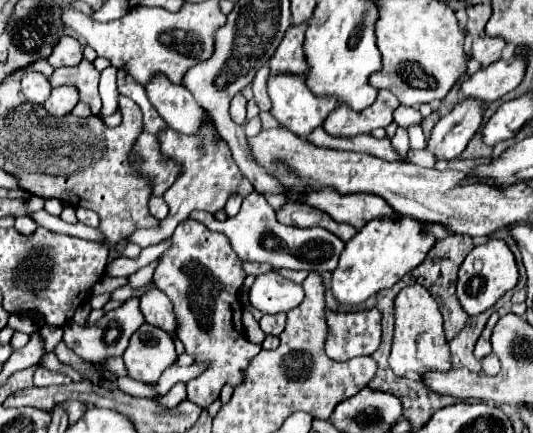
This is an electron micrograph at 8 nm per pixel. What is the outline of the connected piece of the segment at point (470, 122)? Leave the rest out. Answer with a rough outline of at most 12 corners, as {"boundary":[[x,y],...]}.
{"boundary":[[458,102],[434,126],[430,152],[458,158],[478,132],[486,104]]}

